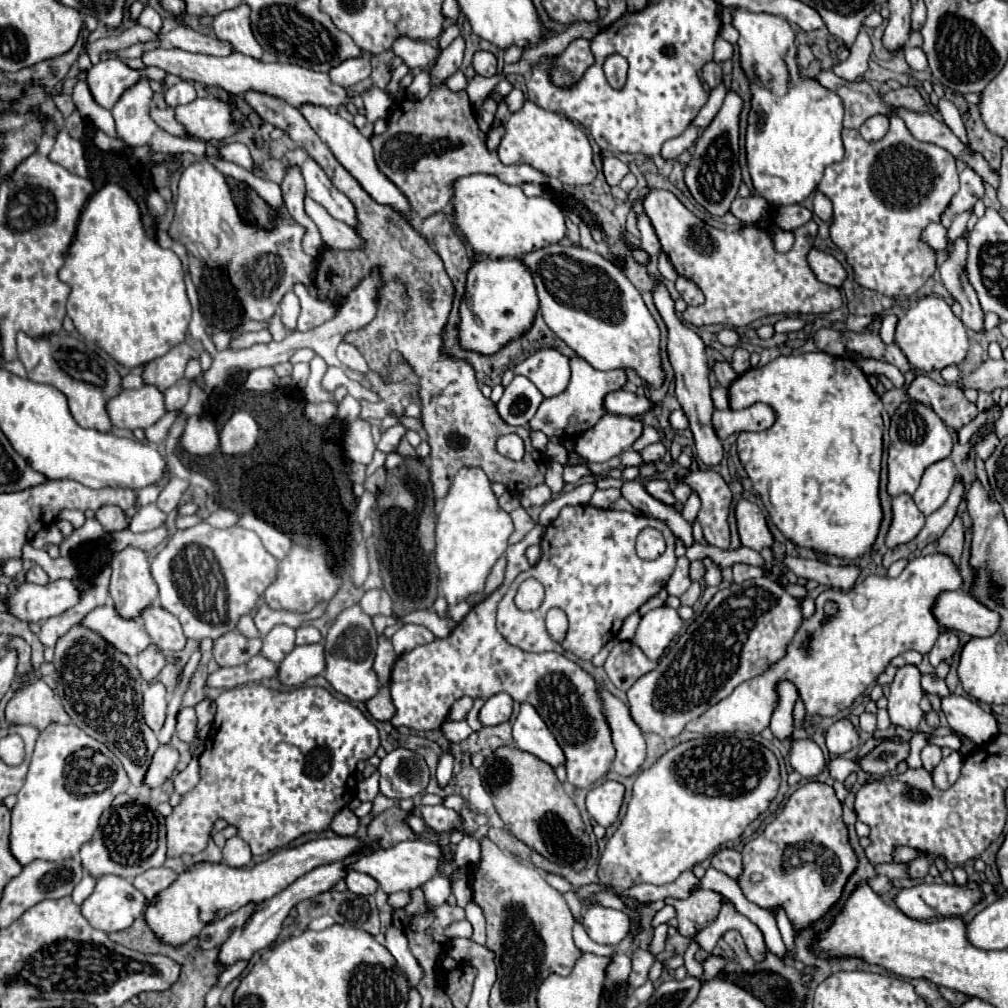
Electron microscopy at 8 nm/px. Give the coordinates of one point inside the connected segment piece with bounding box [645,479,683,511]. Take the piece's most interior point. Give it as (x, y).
(658, 488)

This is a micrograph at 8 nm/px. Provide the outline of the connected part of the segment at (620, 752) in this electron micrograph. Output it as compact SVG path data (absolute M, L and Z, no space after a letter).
M601 689L599 693L603 697L603 709L613 733L613 745L617 749L613 769L623 777L635 775L639 773L647 757L643 731L637 727L637 723L633 723L633 717L629 715L629 707L623 701L613 697L605 689Z

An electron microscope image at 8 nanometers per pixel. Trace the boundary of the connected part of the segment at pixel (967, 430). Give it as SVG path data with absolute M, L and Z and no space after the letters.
M989 409L981 411L969 425L965 425L965 427L959 431L959 443L967 443L967 441L971 439L971 435L977 433L977 429L987 421L987 417L989 417Z

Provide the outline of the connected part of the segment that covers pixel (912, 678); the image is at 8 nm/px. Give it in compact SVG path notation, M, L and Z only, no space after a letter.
M915 665L901 667L895 675L895 681L891 683L889 707L887 707L891 723L913 733L921 731L919 723L923 717L923 711L919 707L923 689L919 679L921 679L921 673Z

